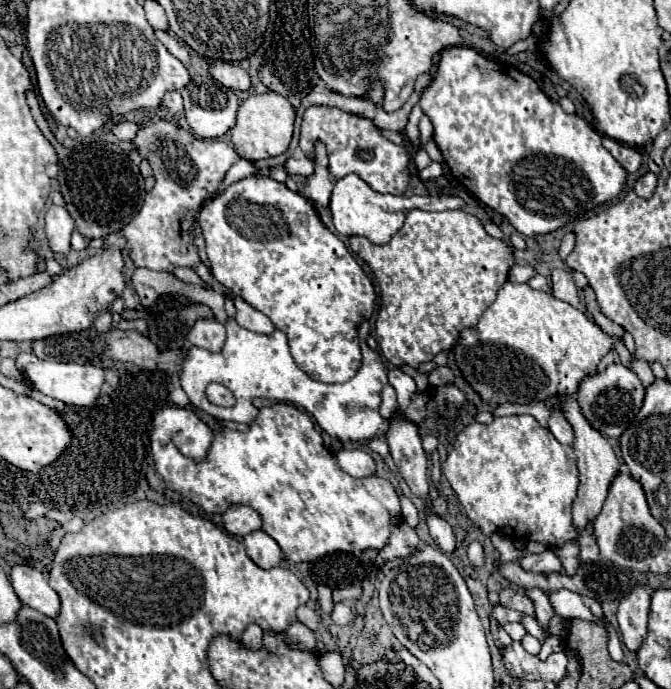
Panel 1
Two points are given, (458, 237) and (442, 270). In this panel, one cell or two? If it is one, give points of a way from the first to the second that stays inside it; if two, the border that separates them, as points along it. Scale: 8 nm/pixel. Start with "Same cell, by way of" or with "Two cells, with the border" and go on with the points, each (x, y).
Same cell, by way of (455, 267)

